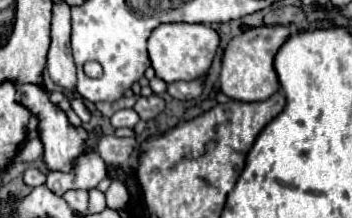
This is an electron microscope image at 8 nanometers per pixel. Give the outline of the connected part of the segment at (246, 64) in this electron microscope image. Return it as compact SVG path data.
M283 25L255 27L233 37L223 53L221 63L221 91L237 101L265 101L279 91L279 77L273 67L273 59L279 47L289 39L291 29Z

